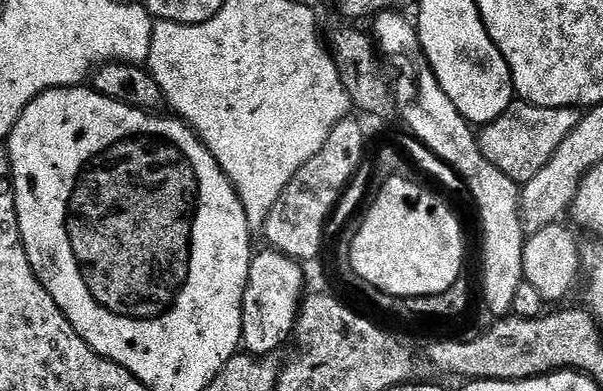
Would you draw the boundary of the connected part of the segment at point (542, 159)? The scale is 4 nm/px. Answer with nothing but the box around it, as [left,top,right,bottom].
[477,100,578,184]

